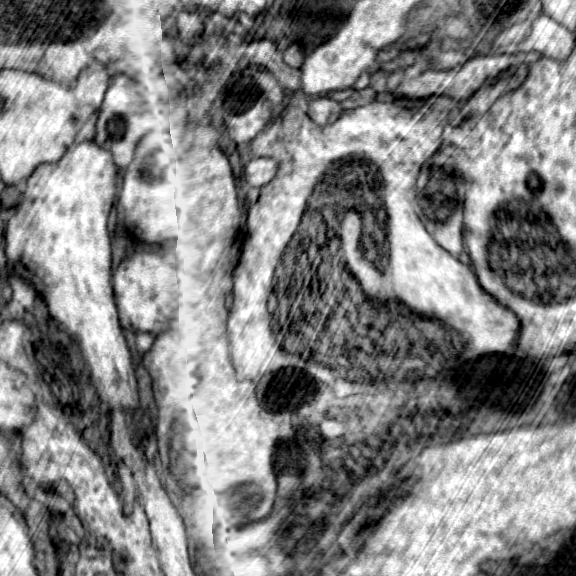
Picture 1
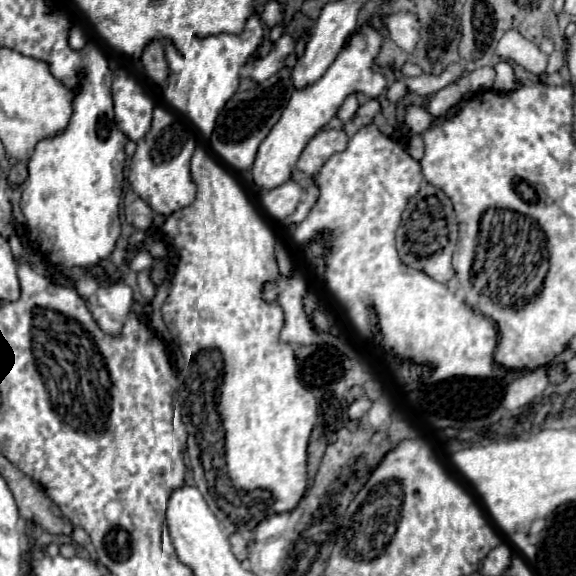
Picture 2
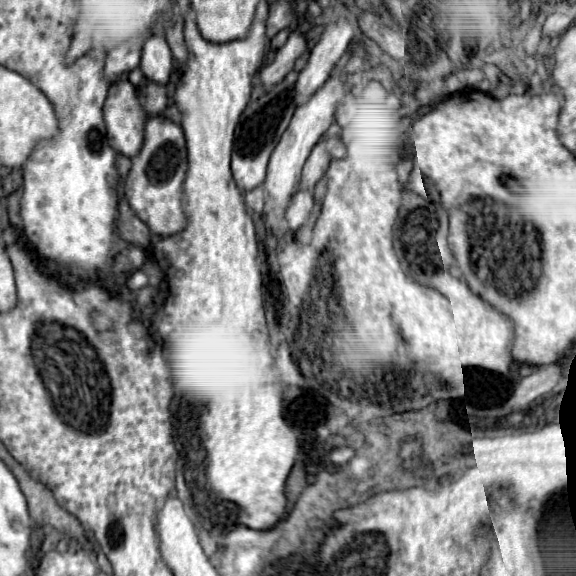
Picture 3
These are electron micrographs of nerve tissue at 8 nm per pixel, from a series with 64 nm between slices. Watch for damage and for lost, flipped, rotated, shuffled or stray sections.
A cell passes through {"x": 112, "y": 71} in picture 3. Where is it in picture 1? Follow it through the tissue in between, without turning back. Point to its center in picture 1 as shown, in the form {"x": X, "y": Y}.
{"x": 29, "y": 122}

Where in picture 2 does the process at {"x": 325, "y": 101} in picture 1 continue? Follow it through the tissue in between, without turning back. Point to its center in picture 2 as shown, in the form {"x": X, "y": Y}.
{"x": 321, "y": 149}

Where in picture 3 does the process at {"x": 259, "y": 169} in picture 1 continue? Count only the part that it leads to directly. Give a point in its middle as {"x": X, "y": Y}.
{"x": 301, "y": 209}

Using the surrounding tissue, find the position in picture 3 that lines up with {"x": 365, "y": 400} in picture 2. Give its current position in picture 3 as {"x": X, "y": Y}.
{"x": 349, "y": 451}

